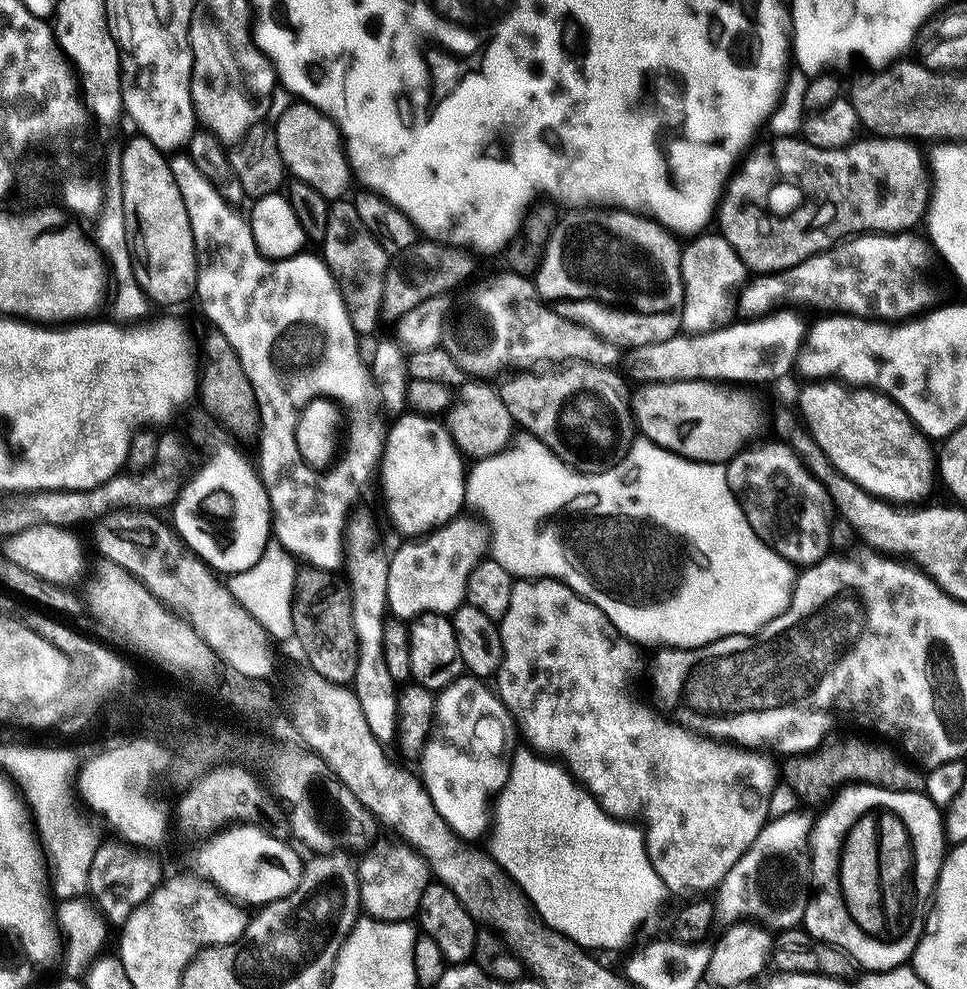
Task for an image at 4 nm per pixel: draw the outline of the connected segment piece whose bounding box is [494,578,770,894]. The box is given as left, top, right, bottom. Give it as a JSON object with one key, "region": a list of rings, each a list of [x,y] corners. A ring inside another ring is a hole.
{"region":[[[520,578],[515,581],[510,590],[510,606],[506,614],[499,620],[500,637],[502,638],[502,666],[494,677],[494,688],[501,702],[508,708],[513,720],[516,721],[519,731],[529,740],[531,747],[540,754],[555,754],[567,766],[568,770],[587,788],[588,793],[617,818],[636,818],[642,816],[643,825],[646,827],[646,843],[648,857],[654,870],[662,878],[665,889],[672,892],[698,892],[694,894],[708,894],[719,889],[721,883],[754,842],[763,830],[770,816],[770,806],[760,804],[760,754],[743,746],[733,746],[728,742],[721,742],[705,738],[693,731],[670,724],[651,716],[644,708],[628,701],[624,693],[624,683],[628,680],[628,667],[635,662],[637,645],[620,635],[617,628],[612,625],[587,598],[577,594],[573,588],[566,586],[560,580],[551,578]]]}

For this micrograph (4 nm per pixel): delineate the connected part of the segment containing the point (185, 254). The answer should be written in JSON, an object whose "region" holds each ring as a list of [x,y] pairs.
{"region":[[[133,134],[119,151],[126,234],[137,282],[153,305],[180,304],[183,300],[190,300],[196,291],[196,247],[194,236],[190,234],[190,214],[186,214],[182,190],[178,190],[178,182],[174,182],[174,174],[168,165],[169,157],[156,148],[154,142],[139,134]]]}

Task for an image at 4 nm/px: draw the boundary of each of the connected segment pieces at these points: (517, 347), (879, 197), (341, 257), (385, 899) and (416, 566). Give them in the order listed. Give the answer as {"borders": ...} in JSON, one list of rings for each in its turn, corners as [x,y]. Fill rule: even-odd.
{"borders":[[[[511,272],[506,276],[498,276],[489,284],[484,284],[472,296],[472,316],[476,325],[469,336],[460,336],[456,345],[451,345],[450,351],[456,361],[463,366],[465,373],[496,372],[503,364],[520,364],[516,366],[536,366],[539,360],[560,360],[559,362],[579,362],[593,364],[599,368],[615,369],[620,360],[621,349],[606,338],[602,338],[594,330],[573,320],[562,318],[553,308],[548,307],[536,295],[535,283],[527,276],[515,275]]],[[[781,136],[779,138],[769,139],[769,144],[757,143],[755,147],[747,153],[746,159],[733,171],[726,187],[723,189],[722,195],[719,197],[718,207],[714,213],[715,223],[717,225],[720,223],[720,228],[718,228],[719,235],[724,236],[726,242],[730,242],[730,246],[734,246],[738,258],[742,258],[745,269],[751,270],[756,274],[781,272],[787,268],[793,268],[798,262],[802,262],[814,254],[825,252],[827,248],[832,248],[835,244],[839,244],[853,236],[859,236],[861,234],[895,234],[898,232],[906,232],[915,229],[915,224],[918,223],[919,220],[921,223],[921,221],[925,219],[930,201],[930,172],[926,167],[925,157],[923,160],[923,158],[920,157],[919,150],[912,145],[915,143],[908,138],[864,139],[868,140],[860,138],[848,144],[845,148],[839,148],[838,150],[822,150],[818,146],[810,146],[803,138]],[[756,168],[768,168],[764,172],[764,177],[760,180],[761,186],[764,187],[761,192],[756,188],[752,188],[752,183],[756,180]]],[[[348,198],[329,203],[322,247],[322,259],[332,277],[336,279],[356,335],[365,338],[364,336],[370,335],[379,324],[382,324],[383,290],[390,267],[390,253],[378,246],[374,234],[370,234],[362,218],[358,218],[355,203]]],[[[384,840],[374,845],[368,860],[358,867],[360,907],[376,920],[408,922],[420,911],[420,899],[430,882],[430,869],[427,860],[415,848],[403,842],[395,843]]],[[[467,514],[455,516],[450,522],[446,522],[441,528],[434,529],[426,536],[405,539],[404,545],[396,553],[391,553],[388,561],[388,612],[396,620],[411,622],[427,612],[451,614],[465,603],[466,582],[474,566],[482,563],[490,552],[488,525],[483,519],[472,516]]]]}

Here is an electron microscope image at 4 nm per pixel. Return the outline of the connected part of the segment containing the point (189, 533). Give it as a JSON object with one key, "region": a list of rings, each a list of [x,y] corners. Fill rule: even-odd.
{"region":[[[252,476],[244,480],[244,488],[240,488],[236,504],[228,504],[228,512],[224,512],[224,516],[228,516],[228,522],[232,522],[232,528],[228,528],[227,538],[220,538],[220,528],[196,528],[200,516],[192,516],[192,520],[184,516],[185,523],[174,529],[184,541],[184,545],[217,574],[233,574],[250,569],[262,558],[263,550],[270,541],[272,521],[268,507],[268,491],[264,489],[261,480],[252,480]],[[244,488],[248,488],[248,496],[244,496]],[[209,530],[216,532],[216,538],[208,536]]]}

